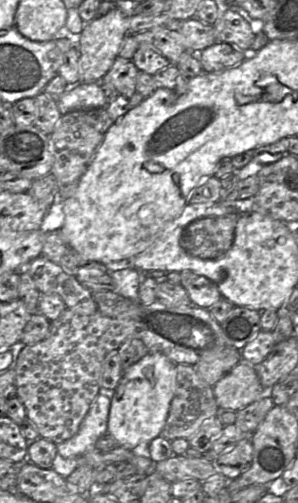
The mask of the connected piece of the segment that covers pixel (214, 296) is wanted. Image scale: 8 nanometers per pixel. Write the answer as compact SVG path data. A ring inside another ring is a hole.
M191 271L180 272L180 284L196 307L208 310L223 298L215 283Z

